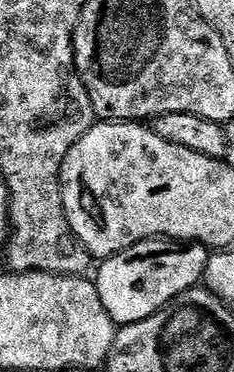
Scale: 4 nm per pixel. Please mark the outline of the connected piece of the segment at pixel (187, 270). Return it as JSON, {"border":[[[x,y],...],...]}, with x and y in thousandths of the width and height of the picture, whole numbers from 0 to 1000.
{"border":[[[774,659],[761,667],[761,675],[688,675],[675,685],[603,685],[590,696],[487,691],[419,715],[432,720],[406,737],[406,758],[423,798],[487,868],[530,874],[611,863],[872,753],[897,667],[855,659]]]}

